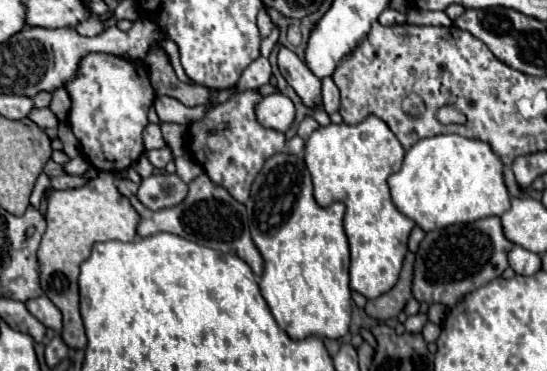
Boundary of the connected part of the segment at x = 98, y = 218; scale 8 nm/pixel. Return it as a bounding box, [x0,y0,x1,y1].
[38,172,138,348]

